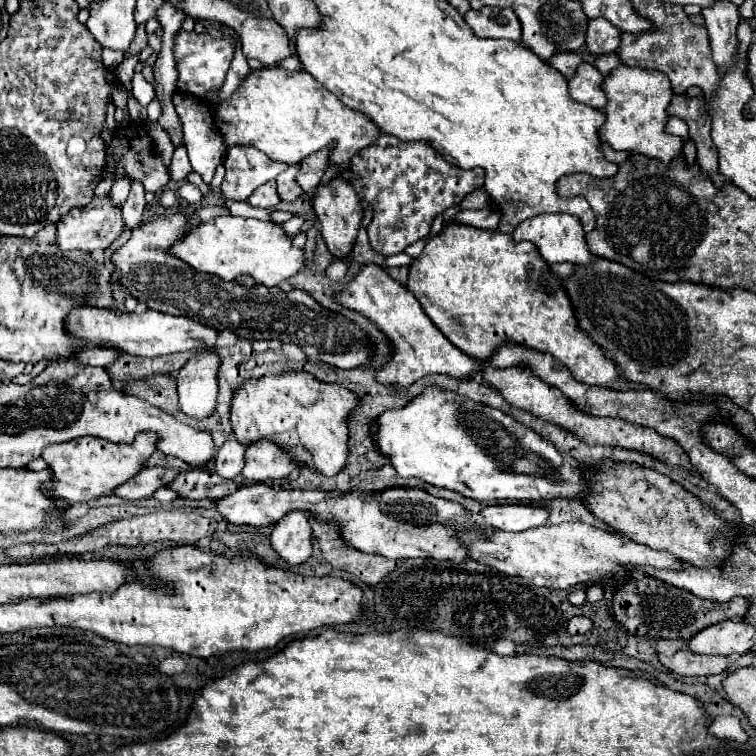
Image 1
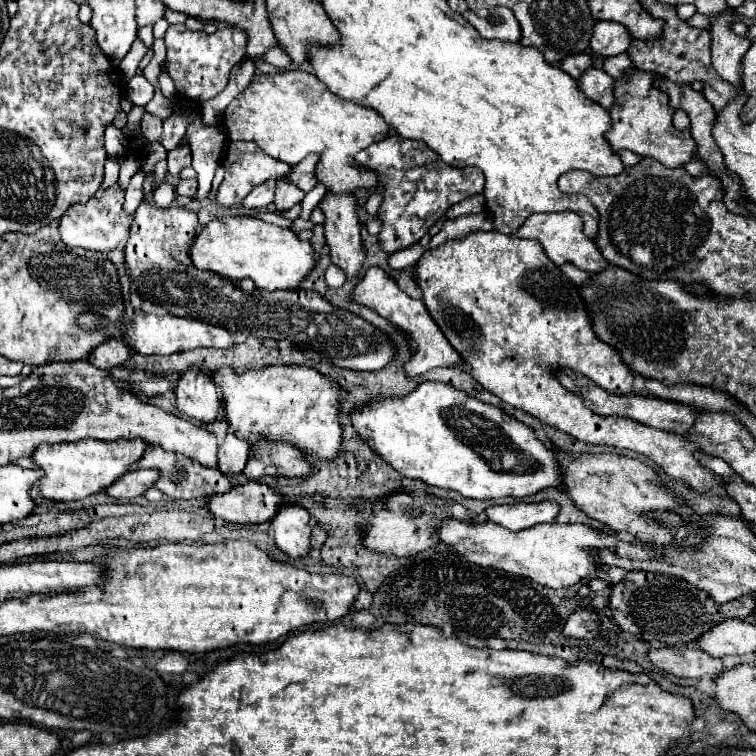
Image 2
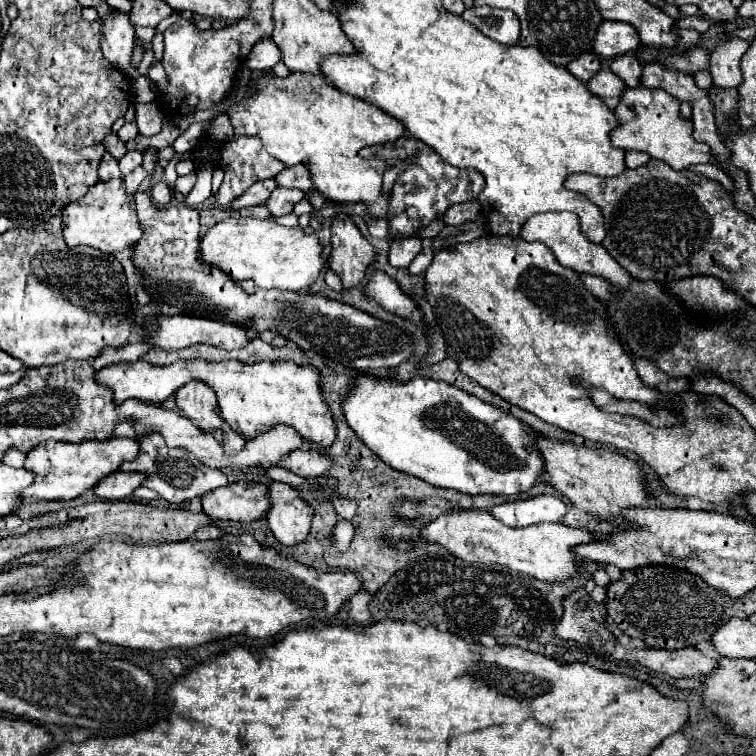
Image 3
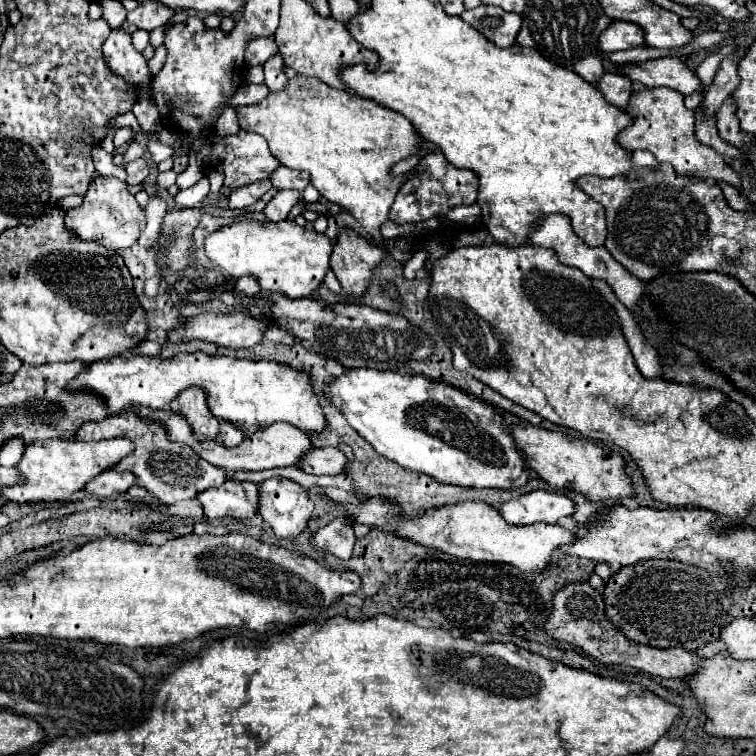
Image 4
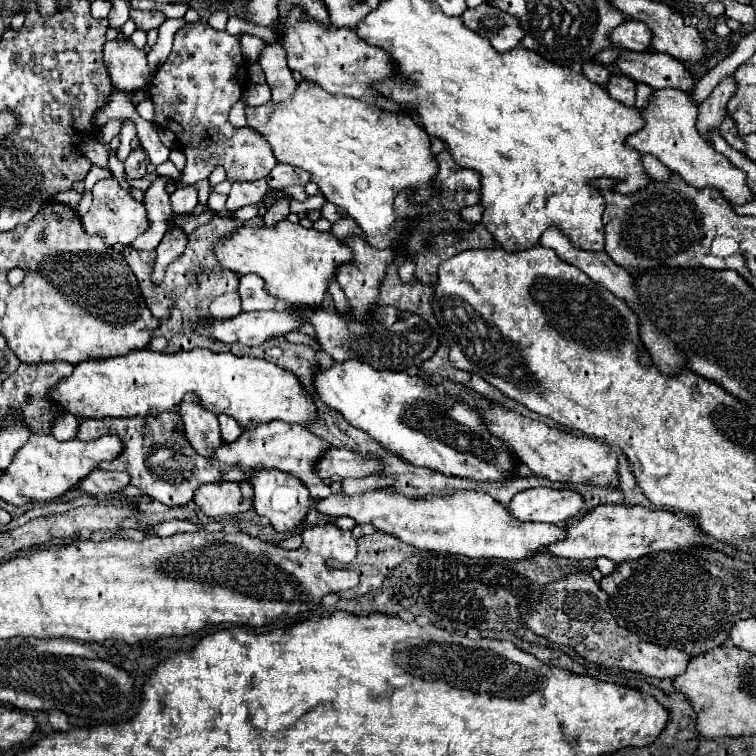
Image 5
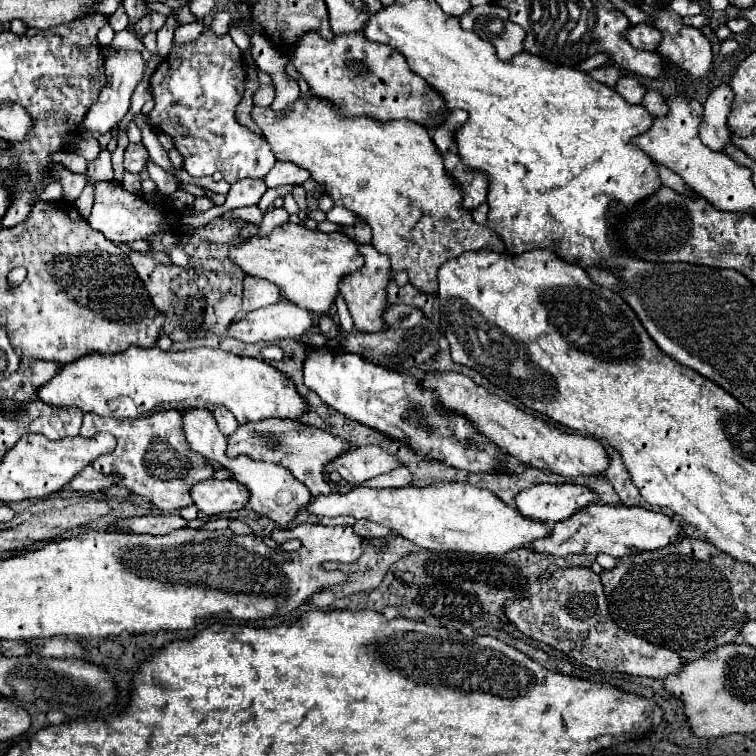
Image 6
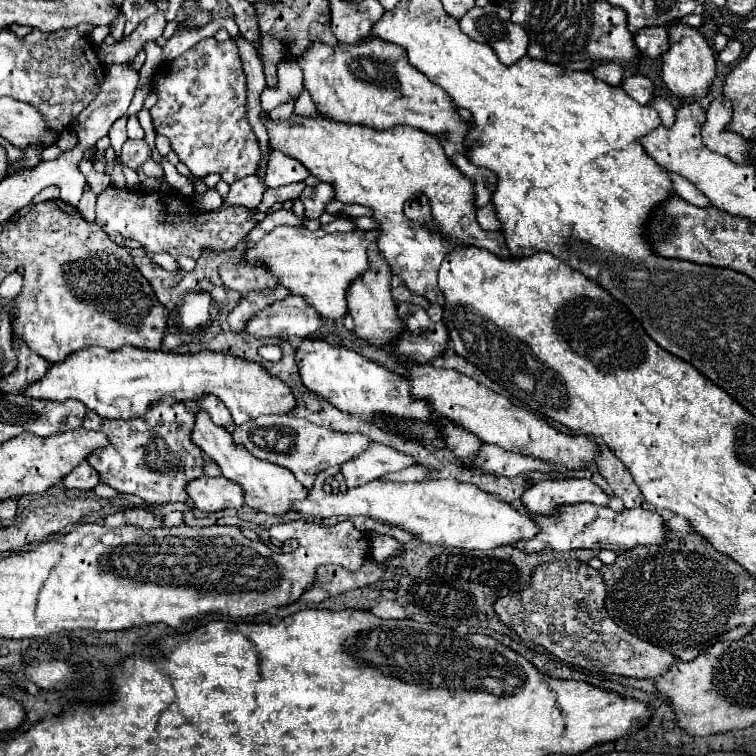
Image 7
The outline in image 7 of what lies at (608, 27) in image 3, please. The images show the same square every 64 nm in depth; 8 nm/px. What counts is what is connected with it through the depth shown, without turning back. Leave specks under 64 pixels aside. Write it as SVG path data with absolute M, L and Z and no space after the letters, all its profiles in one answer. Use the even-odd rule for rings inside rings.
M652 26L652 28L642 28L634 36L636 48L646 54L648 58L660 58L668 50L668 30L662 26Z

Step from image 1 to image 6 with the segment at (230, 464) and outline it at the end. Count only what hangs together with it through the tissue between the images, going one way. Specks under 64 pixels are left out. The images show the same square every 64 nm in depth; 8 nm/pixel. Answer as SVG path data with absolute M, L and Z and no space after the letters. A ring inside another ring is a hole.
M218 406L218 408L212 410L212 412L214 412L214 418L216 418L222 434L224 434L224 436L232 436L232 432L238 428L238 422L236 422L236 418L232 416L232 412L228 412L228 410L222 408L222 406Z

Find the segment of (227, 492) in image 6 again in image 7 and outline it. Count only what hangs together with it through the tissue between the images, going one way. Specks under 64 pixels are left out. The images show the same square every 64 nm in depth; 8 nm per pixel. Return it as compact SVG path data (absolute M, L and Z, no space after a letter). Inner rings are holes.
M200 476L192 480L188 484L188 496L194 500L194 506L206 514L244 506L244 490L240 488L240 484L230 482L224 476Z

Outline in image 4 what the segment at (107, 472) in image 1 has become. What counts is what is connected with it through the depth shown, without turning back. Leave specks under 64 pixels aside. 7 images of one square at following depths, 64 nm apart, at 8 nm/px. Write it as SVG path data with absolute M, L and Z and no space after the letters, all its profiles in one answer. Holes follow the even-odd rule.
M112 438L98 442L80 442L80 440L38 440L26 446L22 462L16 466L24 476L26 484L4 488L2 494L16 504L38 504L38 502L64 502L74 492L84 490L84 486L96 478L100 472L110 470L116 462L132 452L132 442L128 438Z

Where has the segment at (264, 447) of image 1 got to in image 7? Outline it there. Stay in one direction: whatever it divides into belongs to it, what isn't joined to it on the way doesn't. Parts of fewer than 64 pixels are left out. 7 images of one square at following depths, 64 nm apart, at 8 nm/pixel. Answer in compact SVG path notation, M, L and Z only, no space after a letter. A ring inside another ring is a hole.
M372 442L368 446L368 452L356 456L356 460L350 460L348 464L342 464L340 472L346 478L348 488L356 488L356 486L362 486L366 482L380 478L382 474L398 472L412 464L414 464L412 456L396 452L390 446Z

